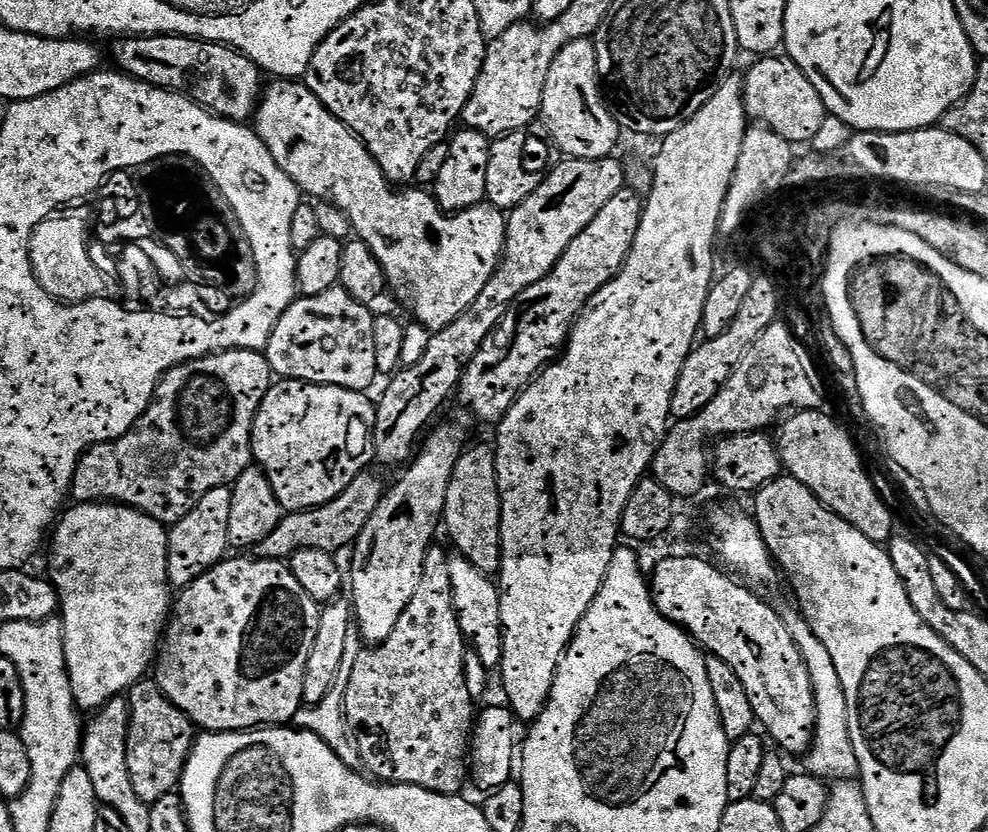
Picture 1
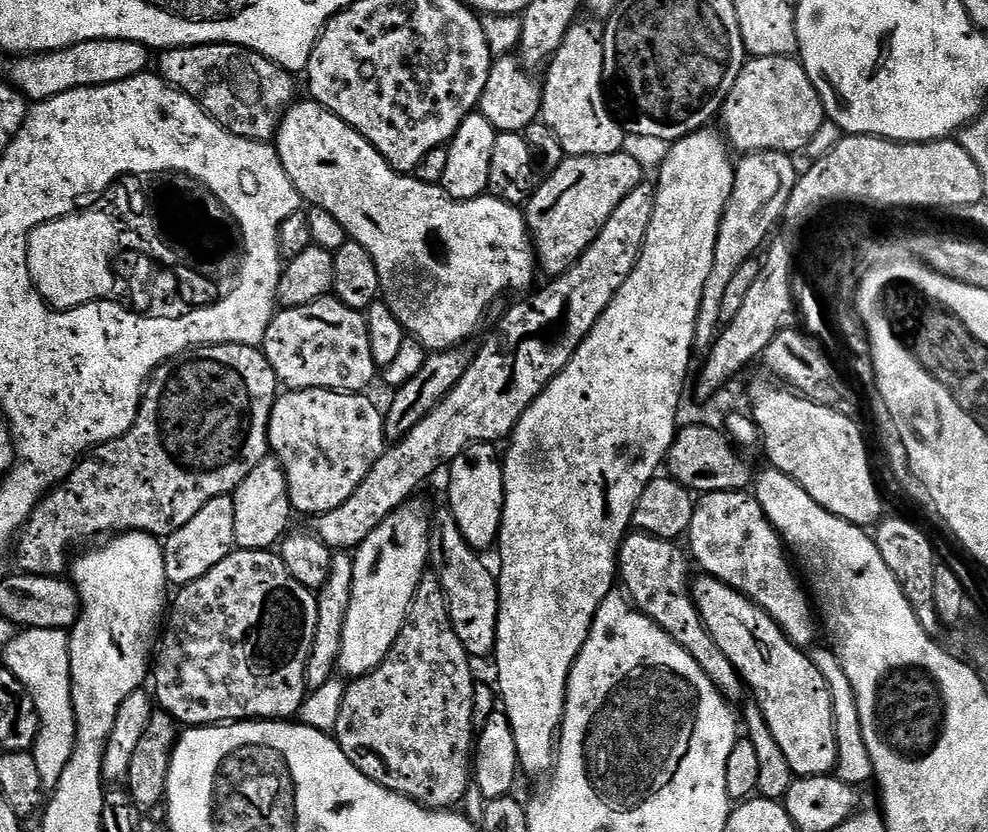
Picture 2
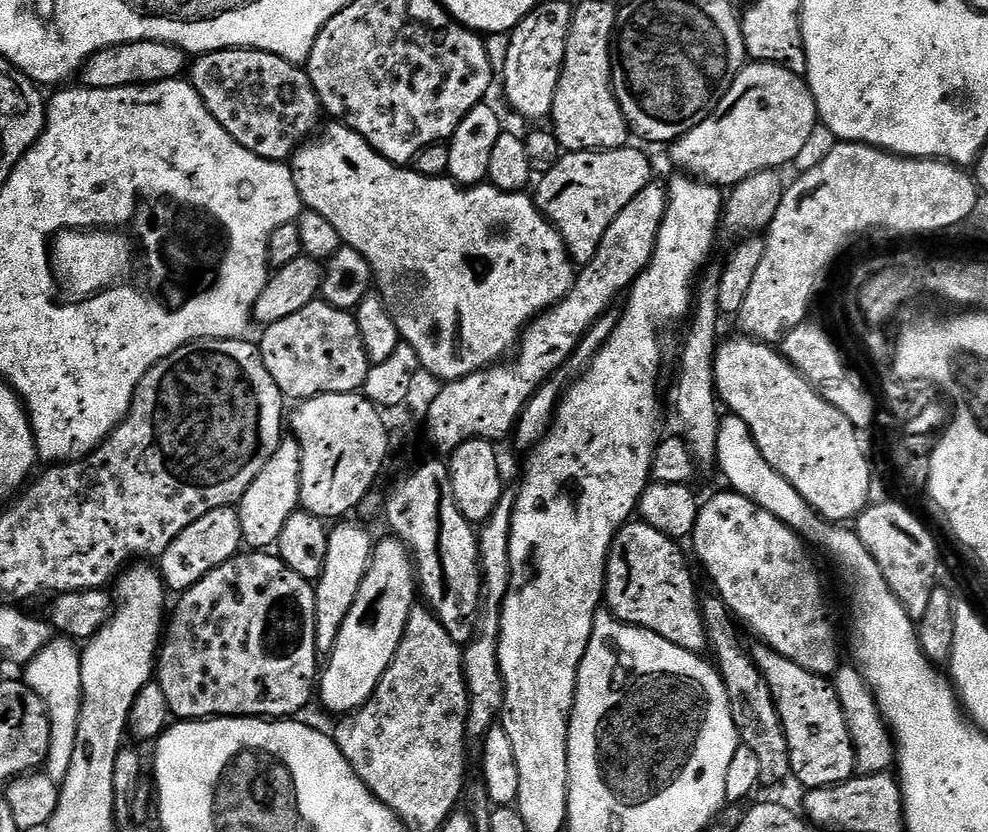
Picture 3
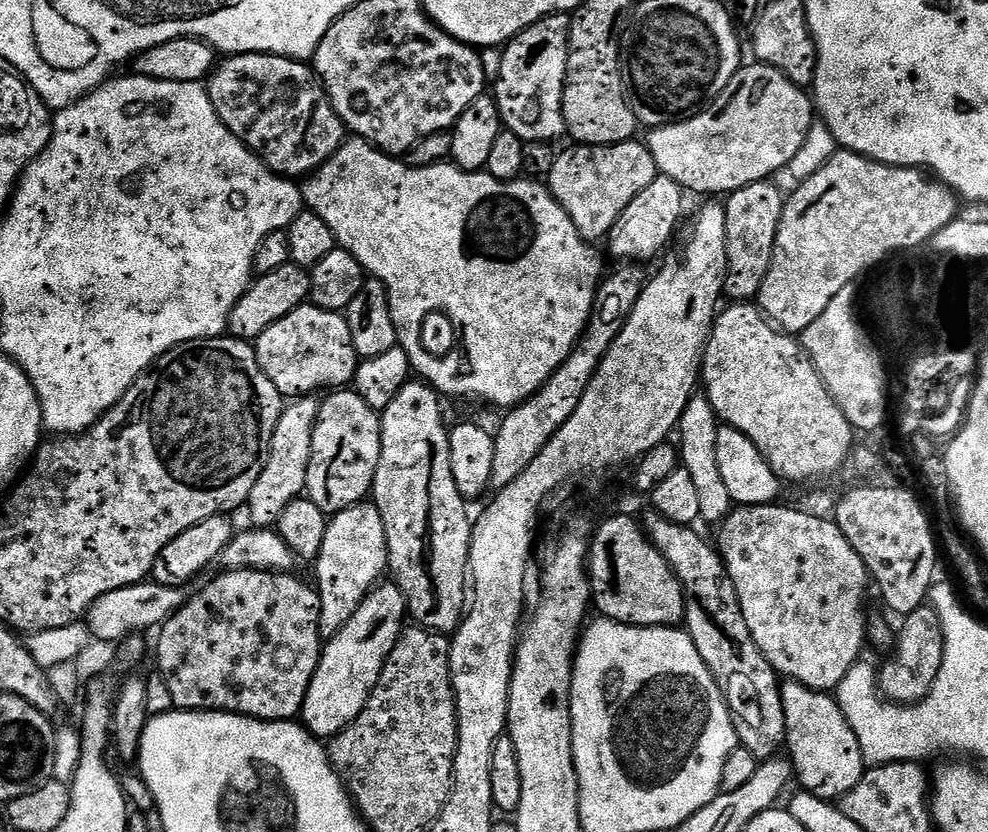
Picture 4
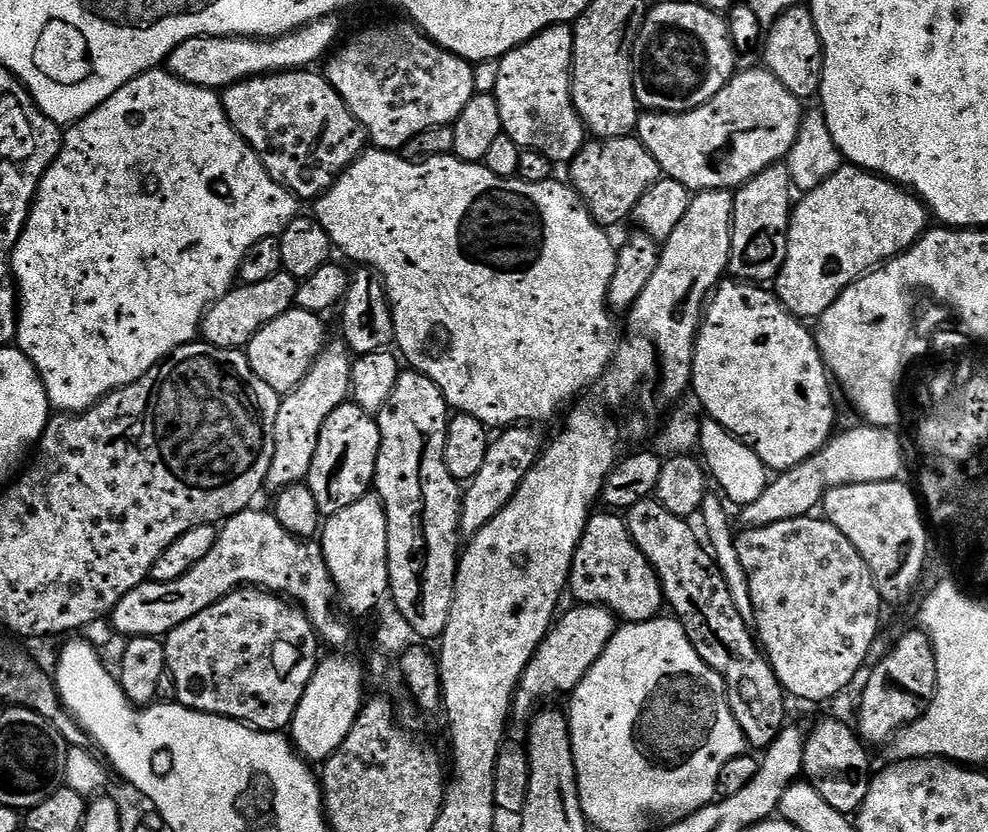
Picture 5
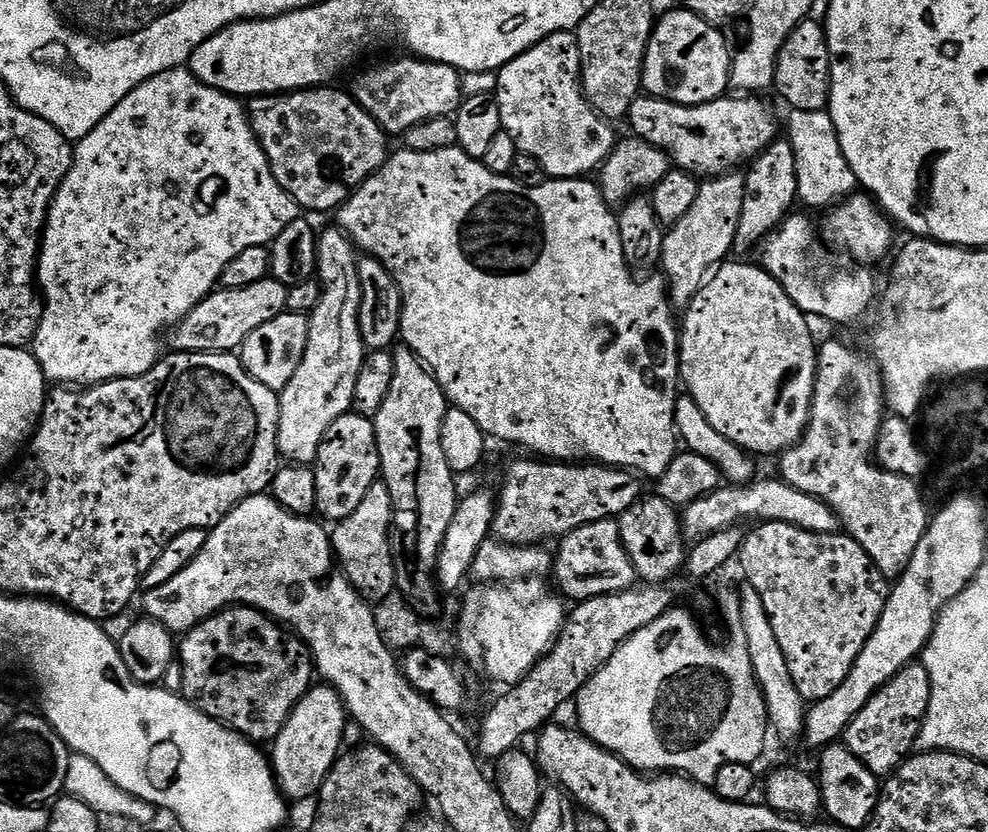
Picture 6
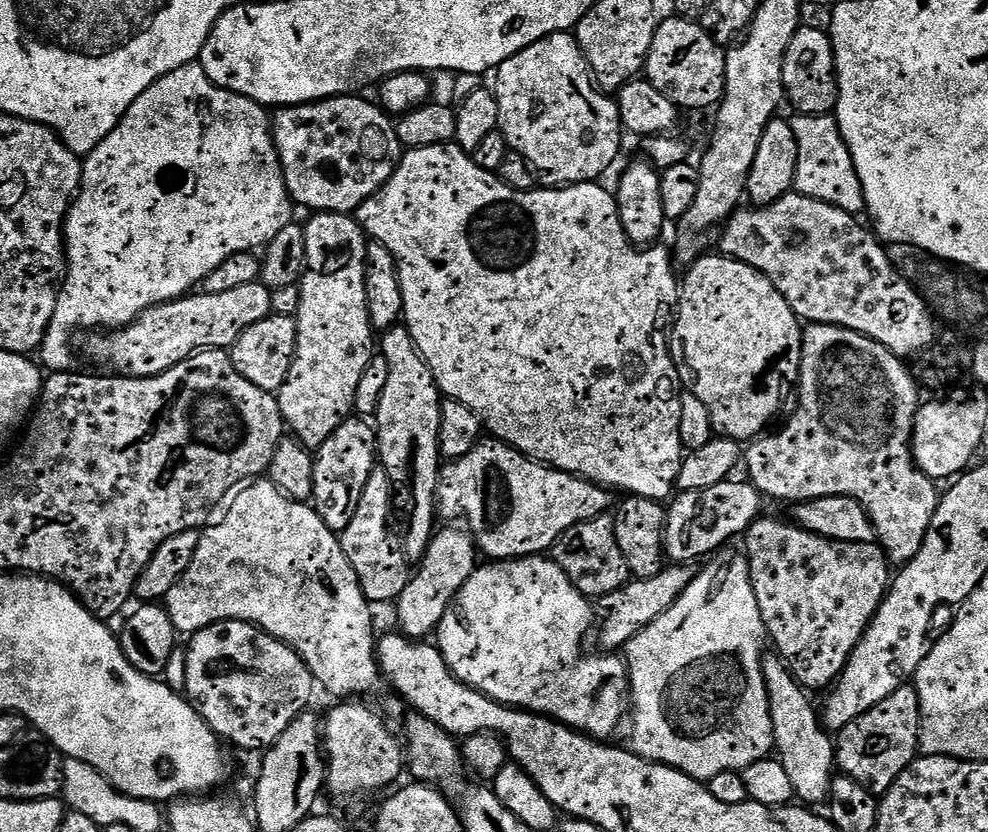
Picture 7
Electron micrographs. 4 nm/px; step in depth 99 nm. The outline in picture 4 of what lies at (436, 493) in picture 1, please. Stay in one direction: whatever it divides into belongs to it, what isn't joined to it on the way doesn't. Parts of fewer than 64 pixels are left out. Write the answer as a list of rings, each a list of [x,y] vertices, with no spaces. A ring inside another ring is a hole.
[[[384,582],[369,592],[362,606],[354,610],[354,618],[350,618],[346,626],[342,626],[340,633],[323,645],[302,709],[302,723],[313,736],[336,736],[353,724],[358,714],[362,714],[376,688],[384,663],[406,627],[403,620],[406,620],[404,595],[395,583]]]

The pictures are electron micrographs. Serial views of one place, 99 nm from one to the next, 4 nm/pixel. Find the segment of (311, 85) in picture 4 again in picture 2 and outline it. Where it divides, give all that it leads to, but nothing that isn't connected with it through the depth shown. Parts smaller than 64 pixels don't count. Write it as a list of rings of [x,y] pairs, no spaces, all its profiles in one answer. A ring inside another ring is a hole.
[[[190,44],[186,48],[163,49],[159,56],[160,79],[198,102],[198,106],[202,106],[202,110],[214,117],[227,132],[247,140],[275,141],[282,118],[297,99],[293,73],[240,44]]]

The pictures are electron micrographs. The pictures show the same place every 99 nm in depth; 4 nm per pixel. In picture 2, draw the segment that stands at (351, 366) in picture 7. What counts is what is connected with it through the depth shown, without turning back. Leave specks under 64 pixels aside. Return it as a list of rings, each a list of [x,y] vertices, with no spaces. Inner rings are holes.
[[[266,458],[246,474],[246,478],[231,493],[234,502],[234,538],[236,548],[255,552],[272,550],[279,545],[289,531],[294,509],[288,493],[288,475],[275,458]]]

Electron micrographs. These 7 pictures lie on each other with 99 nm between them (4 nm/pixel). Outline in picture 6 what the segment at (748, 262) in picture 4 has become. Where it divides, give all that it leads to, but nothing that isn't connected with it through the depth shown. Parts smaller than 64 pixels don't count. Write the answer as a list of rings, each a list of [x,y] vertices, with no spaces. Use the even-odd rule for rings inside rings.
[[[777,138],[772,145],[751,161],[752,173],[744,176],[744,201],[742,202],[742,218],[738,222],[735,251],[748,252],[752,247],[763,245],[764,241],[784,217],[793,211],[792,203],[798,197],[798,162],[794,162],[794,150],[787,138]]]

